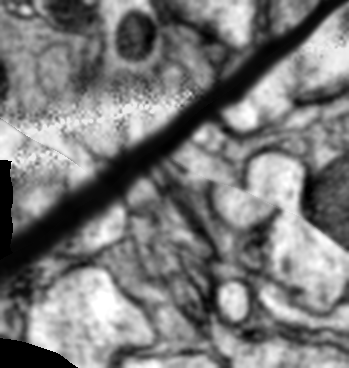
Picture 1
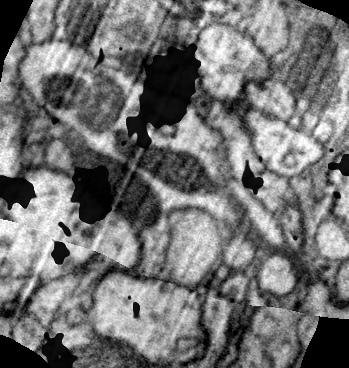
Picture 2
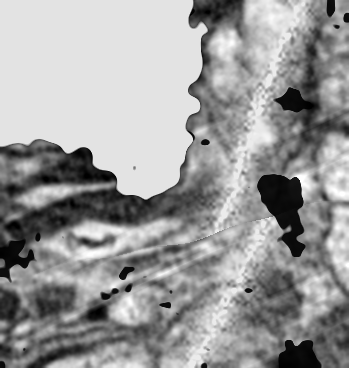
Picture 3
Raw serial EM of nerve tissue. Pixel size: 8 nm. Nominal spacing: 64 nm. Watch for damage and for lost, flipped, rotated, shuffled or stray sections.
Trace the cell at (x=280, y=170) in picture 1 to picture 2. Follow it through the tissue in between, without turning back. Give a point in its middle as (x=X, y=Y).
(x=159, y=318)

